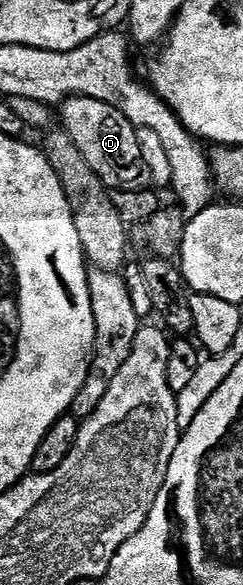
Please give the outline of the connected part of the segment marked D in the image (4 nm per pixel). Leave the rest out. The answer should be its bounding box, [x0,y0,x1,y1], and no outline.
[58,95,149,191]

